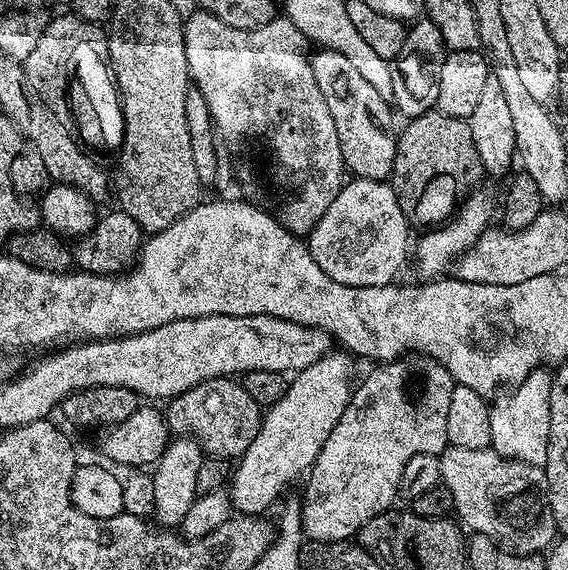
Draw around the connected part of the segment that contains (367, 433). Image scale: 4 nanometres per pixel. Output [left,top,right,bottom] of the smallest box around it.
[301,355,456,541]

